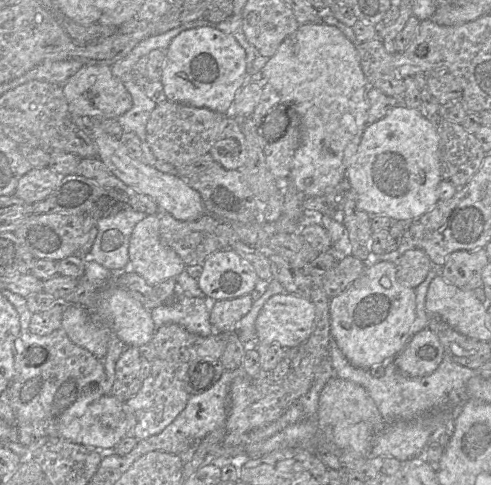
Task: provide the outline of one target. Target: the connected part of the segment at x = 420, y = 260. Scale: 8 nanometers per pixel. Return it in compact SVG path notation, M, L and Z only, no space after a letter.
M412 248L401 256L397 267L400 281L415 289L426 279L432 268L432 262L422 249Z

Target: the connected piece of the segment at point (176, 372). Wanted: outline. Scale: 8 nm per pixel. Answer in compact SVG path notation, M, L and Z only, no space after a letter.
M156 359L150 375L143 381L139 392L126 403L135 416L135 426L130 433L138 440L161 433L185 409L190 394L186 389L186 375L190 364L181 361Z

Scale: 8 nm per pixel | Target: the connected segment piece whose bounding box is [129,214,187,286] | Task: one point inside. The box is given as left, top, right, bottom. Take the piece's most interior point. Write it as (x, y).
(156, 262)

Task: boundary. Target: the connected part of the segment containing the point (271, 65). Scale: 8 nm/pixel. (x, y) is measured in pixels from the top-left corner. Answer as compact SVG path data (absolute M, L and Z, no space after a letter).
M323 22L302 24L299 25L296 31L283 40L277 52L272 57L270 57L268 62L265 64L264 68L262 69L262 74L264 82L271 84L277 90L283 100L286 102L291 102L295 105L301 119L301 141L293 156L292 169L287 178L290 178L296 185L296 188L306 197L324 195L329 190L338 186L342 179L346 176L344 155L345 150L356 137L361 137L364 128L368 124L367 114L369 110L369 103L367 91L370 87L370 84L361 68L360 58L356 50L356 46L336 26L328 25Z

